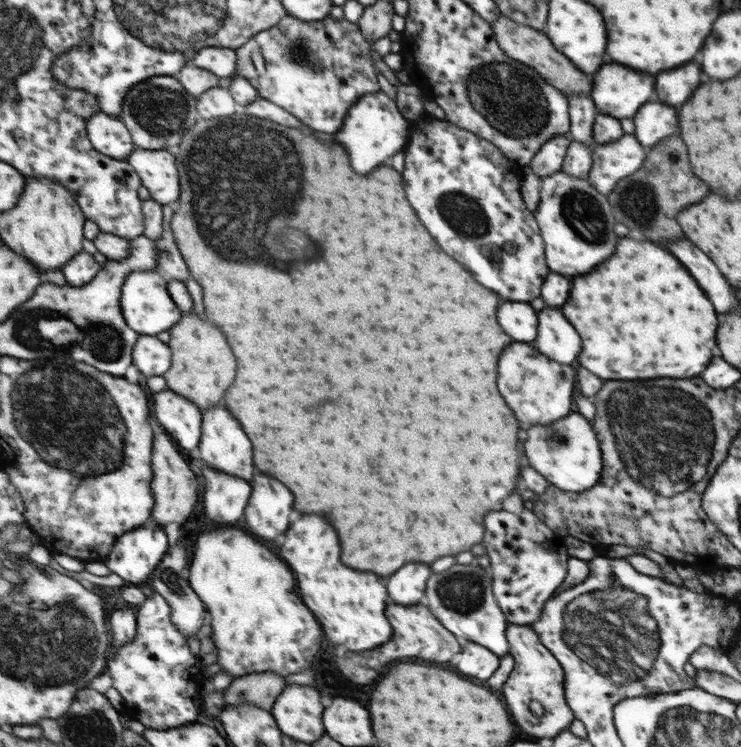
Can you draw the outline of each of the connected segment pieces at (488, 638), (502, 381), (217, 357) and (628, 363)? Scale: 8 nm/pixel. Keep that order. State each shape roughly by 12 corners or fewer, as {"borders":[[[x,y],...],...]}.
{"borders":[[[489,568],[430,578],[428,608],[450,632],[504,656],[510,624]],[[532,344],[500,356],[498,388],[522,428],[570,415],[574,368]],[[198,314],[170,331],[169,388],[204,412],[224,404],[238,358]],[[618,240],[560,309],[602,380],[702,376],[716,312],[650,242]]]}

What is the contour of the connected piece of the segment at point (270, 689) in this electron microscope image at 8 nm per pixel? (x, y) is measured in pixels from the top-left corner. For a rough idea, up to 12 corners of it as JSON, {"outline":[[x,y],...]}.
{"outline":[[277,672],[241,676],[227,706],[251,702],[272,710],[286,687]]}

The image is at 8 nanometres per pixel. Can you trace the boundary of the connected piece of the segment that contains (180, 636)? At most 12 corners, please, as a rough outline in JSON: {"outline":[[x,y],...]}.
{"outline":[[162,594],[110,657],[146,728],[196,723],[206,664]]}

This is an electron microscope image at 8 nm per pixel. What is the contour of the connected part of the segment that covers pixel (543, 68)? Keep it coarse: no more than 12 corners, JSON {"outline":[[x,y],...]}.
{"outline":[[499,12],[492,24],[508,56],[567,97],[592,82],[542,31]]}

